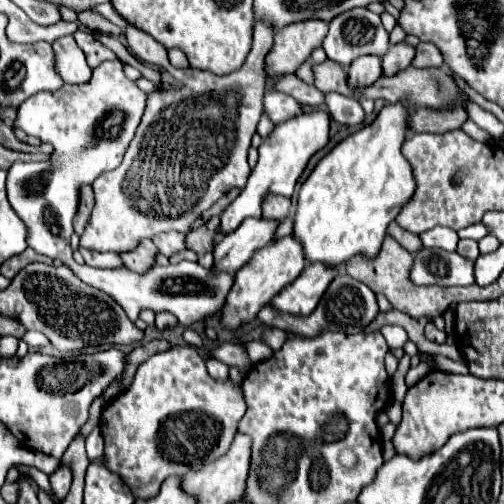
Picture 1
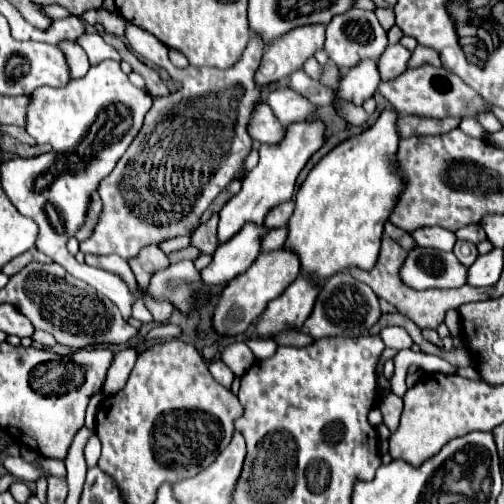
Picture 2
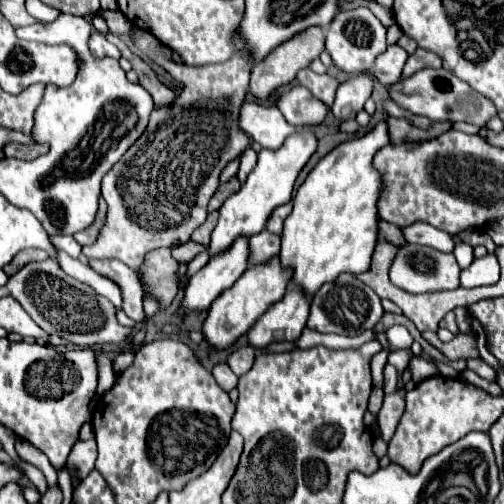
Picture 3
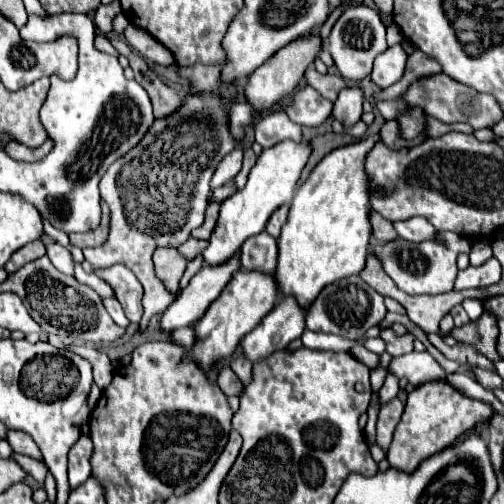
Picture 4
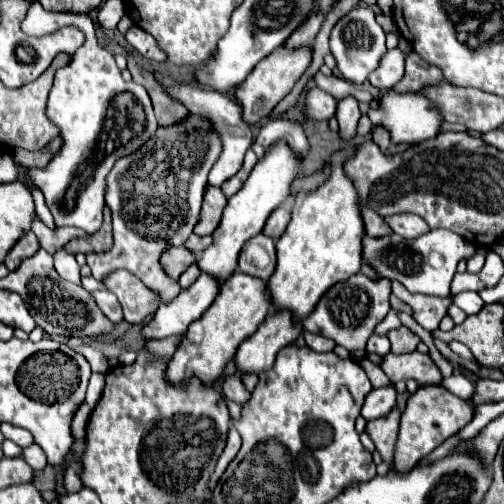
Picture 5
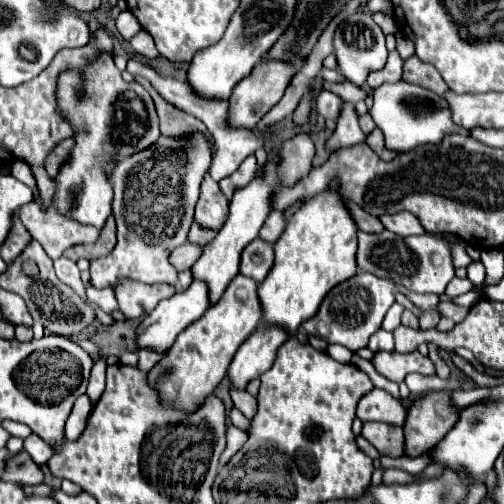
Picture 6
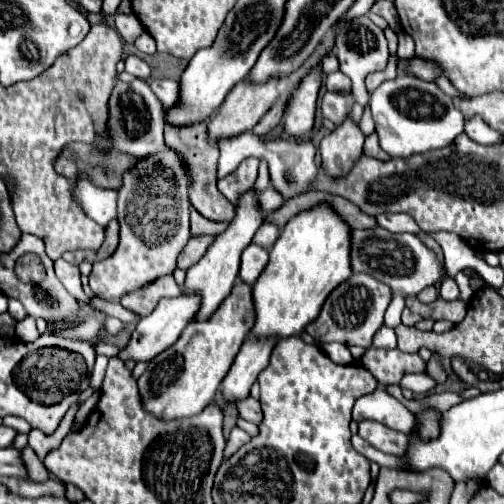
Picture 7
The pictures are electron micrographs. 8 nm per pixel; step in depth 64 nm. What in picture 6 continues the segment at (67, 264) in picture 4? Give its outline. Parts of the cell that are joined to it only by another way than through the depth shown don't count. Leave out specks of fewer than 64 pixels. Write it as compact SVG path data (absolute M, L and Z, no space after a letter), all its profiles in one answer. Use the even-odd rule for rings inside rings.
M60 256L60 258L56 260L56 274L58 274L58 278L60 278L64 284L68 284L70 288L74 288L74 290L86 300L86 294L84 294L86 288L84 288L82 280L80 280L80 270L78 270L76 262L68 260L66 256Z

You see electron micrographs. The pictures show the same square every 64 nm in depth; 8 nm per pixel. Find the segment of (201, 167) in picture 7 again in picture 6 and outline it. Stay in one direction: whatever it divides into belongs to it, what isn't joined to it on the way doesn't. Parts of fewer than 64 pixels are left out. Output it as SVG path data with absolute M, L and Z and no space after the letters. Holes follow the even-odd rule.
M134 76L134 80L144 84L144 88L148 88L148 92L156 104L156 112L160 116L160 132L164 136L178 138L178 136L186 136L188 132L194 132L194 130L206 132L206 126L200 120L196 120L192 114L188 114L180 108L172 108L172 104L166 104L166 100L152 88L152 84L144 76ZM206 174L200 188L200 200L196 206L196 224L202 228L218 230L228 216L228 200L220 192L218 184Z

